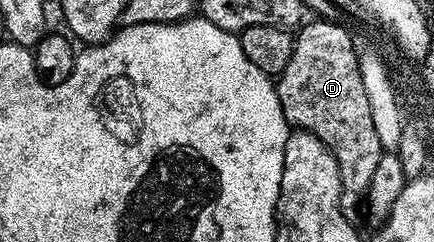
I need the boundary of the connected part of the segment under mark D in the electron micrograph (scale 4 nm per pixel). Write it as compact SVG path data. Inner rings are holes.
M314 20L303 23L294 36L294 49L288 66L276 78L280 110L284 110L284 118L291 129L311 132L324 142L324 146L336 158L340 170L340 210L344 210L344 218L353 225L367 211L366 192L370 189L372 174L380 163L384 151L380 138L376 134L376 126L372 123L372 106L368 106L368 94L364 92L364 82L358 69L359 53L354 52L354 40L338 24L330 20Z

